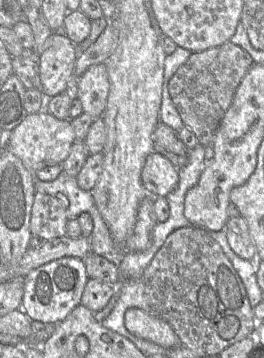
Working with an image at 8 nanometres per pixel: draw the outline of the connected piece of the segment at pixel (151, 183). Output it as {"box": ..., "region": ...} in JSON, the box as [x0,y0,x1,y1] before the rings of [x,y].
{"box":[141,151,178,197],"region":[[[153,151],[146,157],[141,179],[149,194],[166,197],[178,184],[178,169],[168,158]]]}

